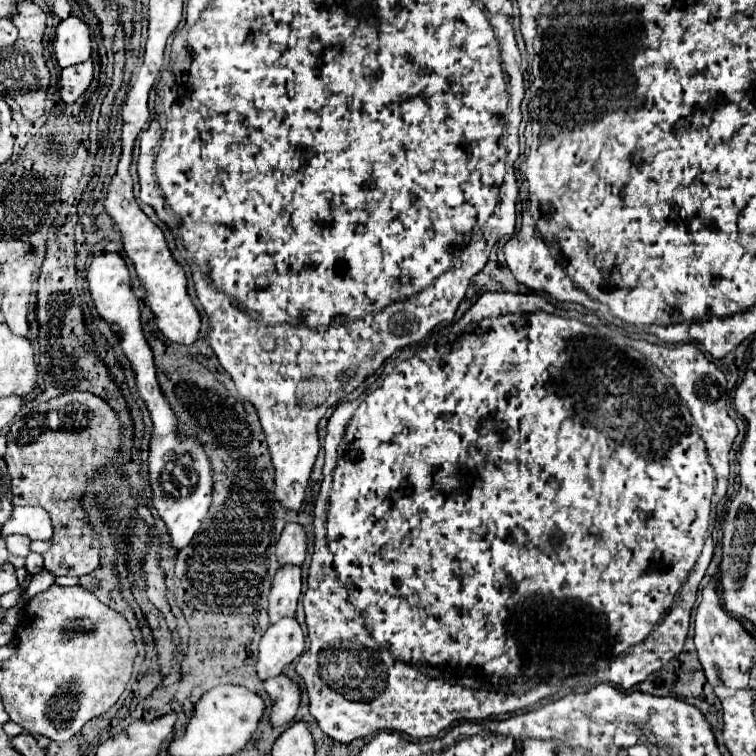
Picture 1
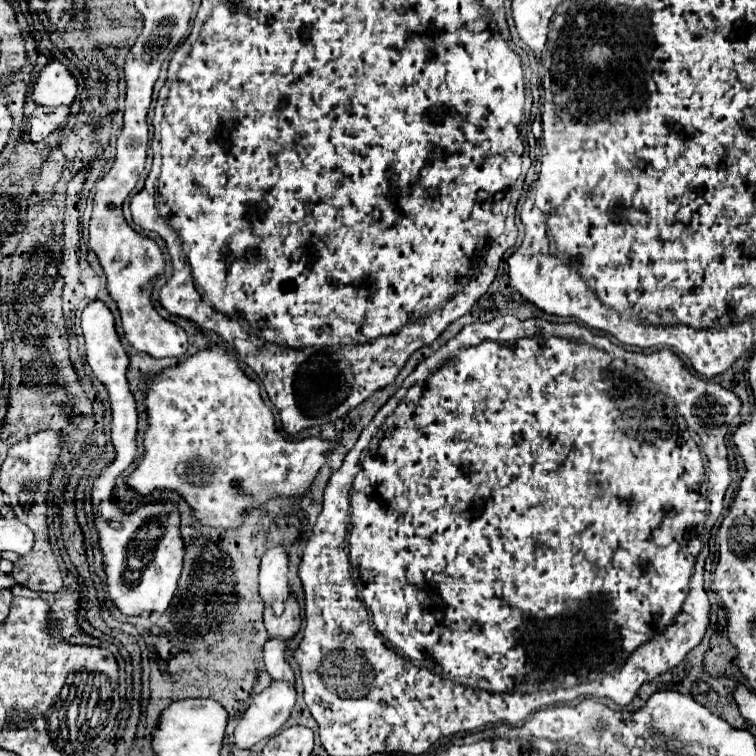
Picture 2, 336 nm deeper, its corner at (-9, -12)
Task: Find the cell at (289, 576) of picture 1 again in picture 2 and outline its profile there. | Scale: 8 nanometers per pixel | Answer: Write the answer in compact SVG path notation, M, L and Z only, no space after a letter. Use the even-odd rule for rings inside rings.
M270 638L264 646L264 662L270 678L294 684L294 670L288 662L288 646L292 638Z

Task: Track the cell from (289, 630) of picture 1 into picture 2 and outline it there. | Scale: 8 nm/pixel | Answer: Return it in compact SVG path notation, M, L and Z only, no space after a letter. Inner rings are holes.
M272 680L268 688L256 694L236 726L234 740L238 748L252 748L262 738L274 736L290 718L296 702L296 690L284 680Z

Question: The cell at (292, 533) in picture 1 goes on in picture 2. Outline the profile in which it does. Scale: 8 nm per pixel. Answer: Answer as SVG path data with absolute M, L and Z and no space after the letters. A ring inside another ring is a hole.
M290 592L290 596L286 598L282 616L274 616L272 608L266 608L264 610L264 624L266 624L270 638L274 638L274 636L296 636L300 630L300 606L298 606L296 594Z

